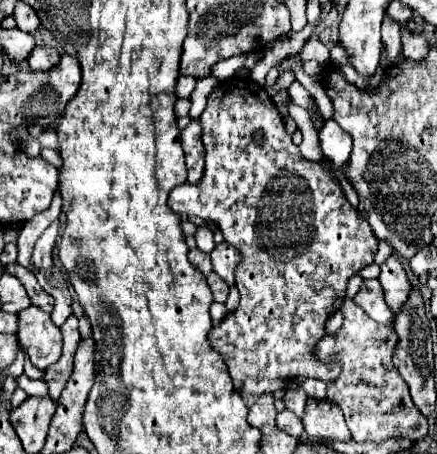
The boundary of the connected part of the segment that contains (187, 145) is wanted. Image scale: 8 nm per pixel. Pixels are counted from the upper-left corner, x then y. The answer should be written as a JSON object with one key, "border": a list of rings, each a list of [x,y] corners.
{"border":[[[191,120],[189,126],[181,132],[181,144],[187,154],[187,168],[195,168],[195,182],[203,176],[203,156],[205,146],[201,142],[201,124],[199,120]]]}

